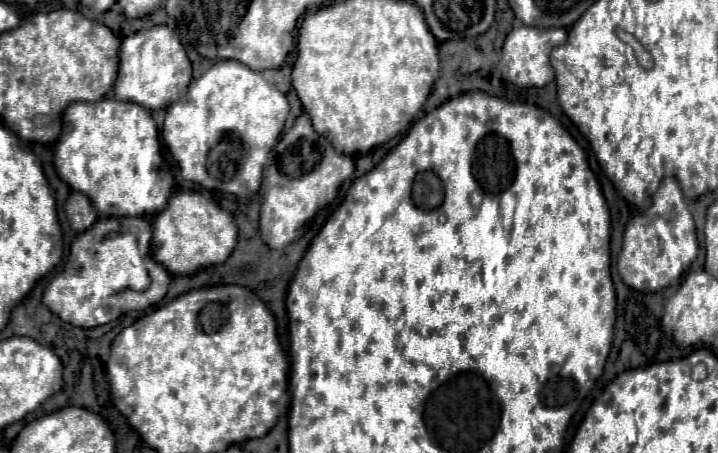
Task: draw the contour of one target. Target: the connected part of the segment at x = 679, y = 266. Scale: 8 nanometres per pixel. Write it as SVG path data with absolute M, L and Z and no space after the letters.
M666 177L656 191L650 209L632 217L626 225L622 251L618 255L618 273L628 287L652 293L678 283L696 257L698 239L693 216L678 181L674 177Z

